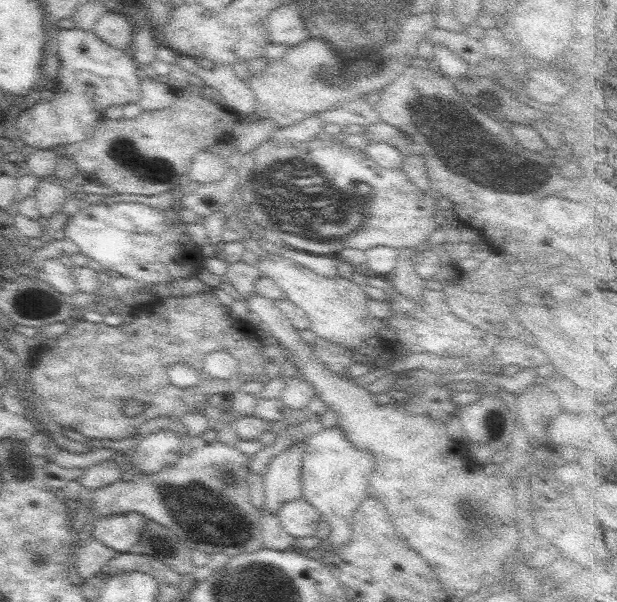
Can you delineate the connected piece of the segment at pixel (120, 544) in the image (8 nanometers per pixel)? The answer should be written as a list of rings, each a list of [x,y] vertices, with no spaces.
[[[137,512],[100,517],[94,522],[92,534],[116,552],[128,552],[140,542],[146,526],[146,517]]]

